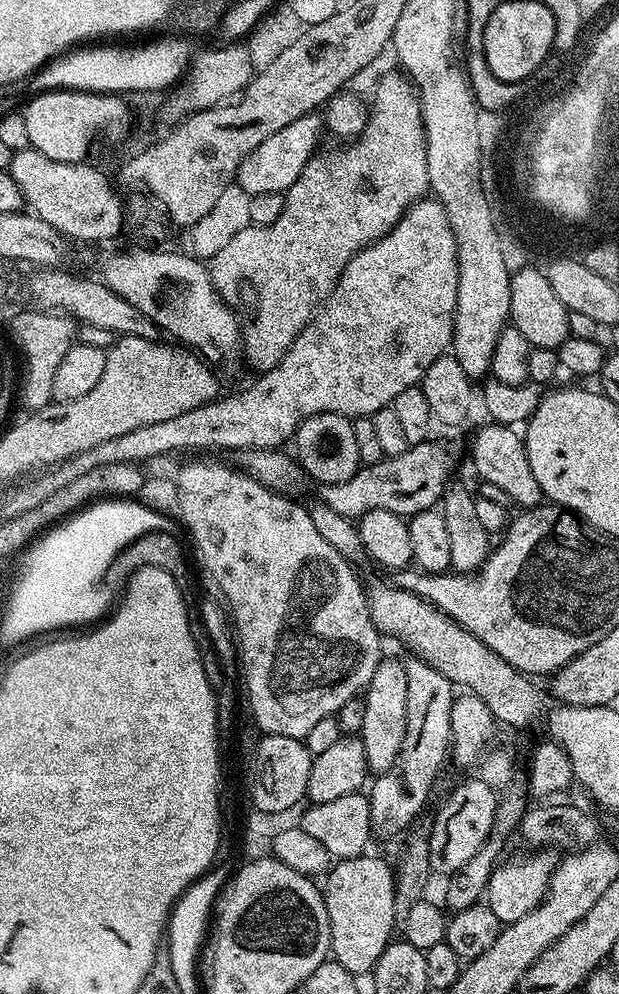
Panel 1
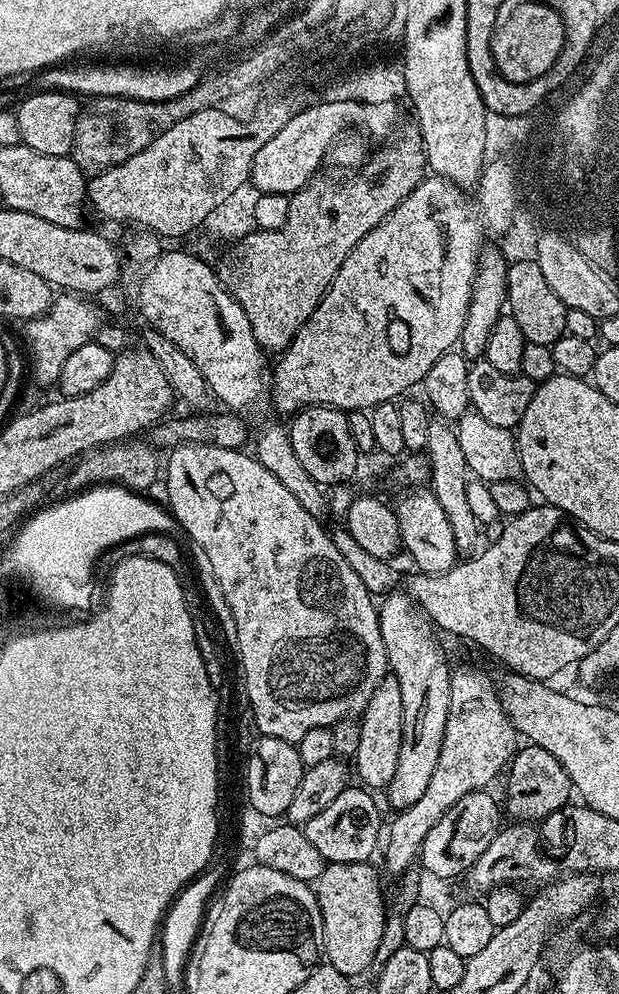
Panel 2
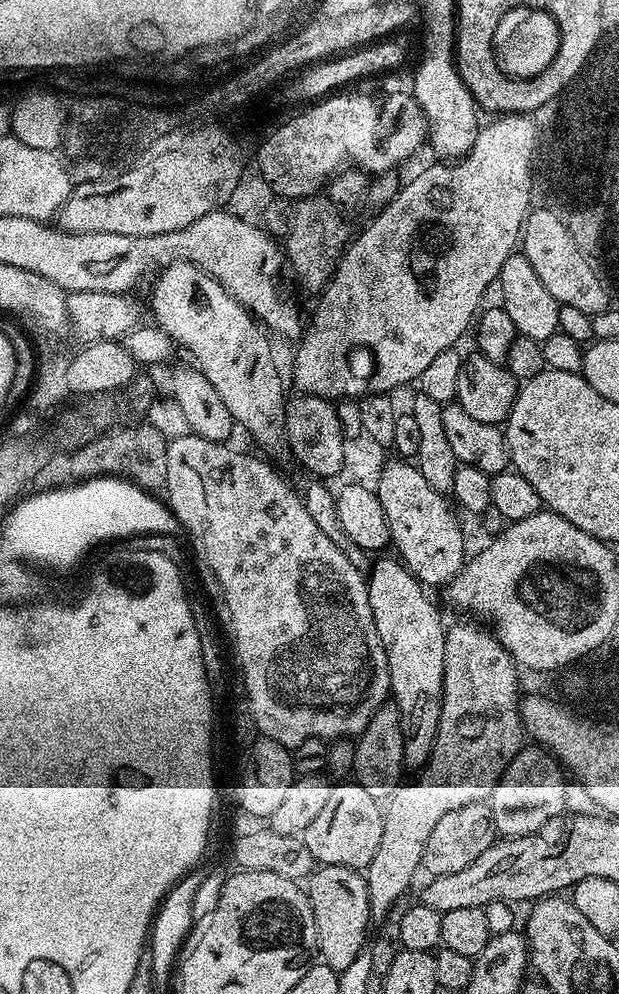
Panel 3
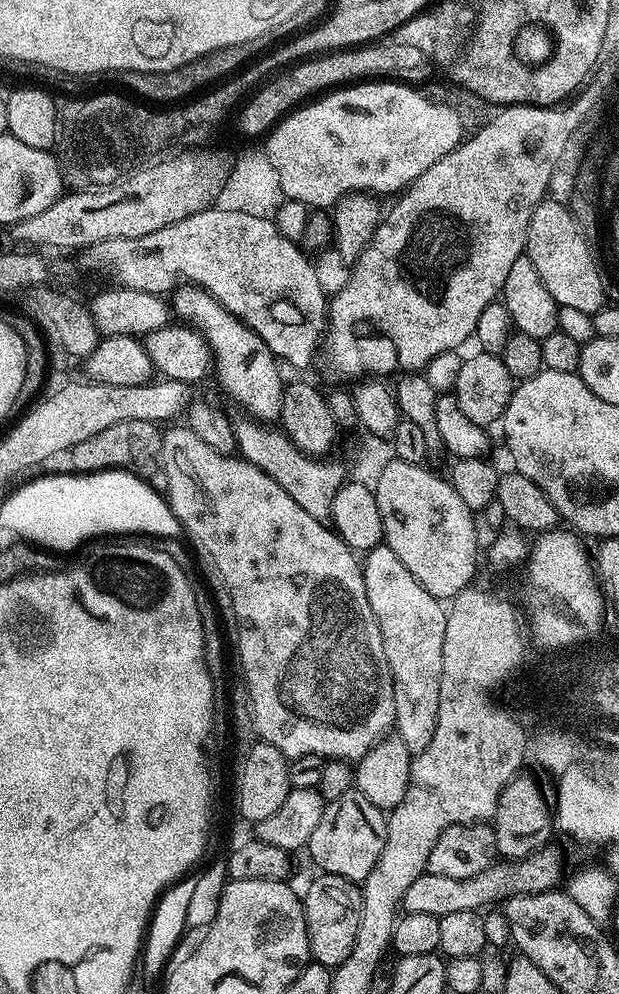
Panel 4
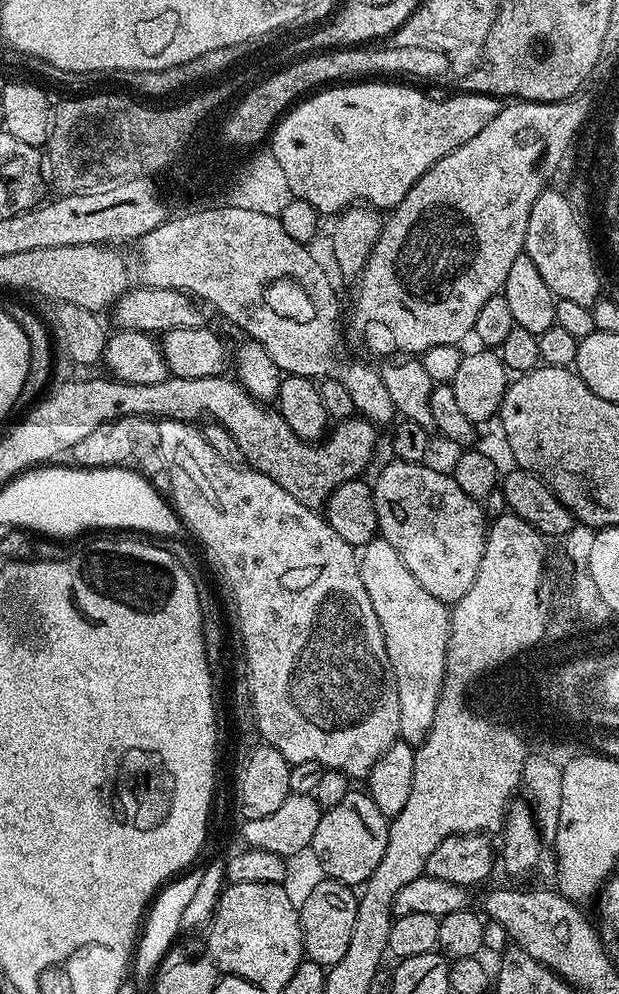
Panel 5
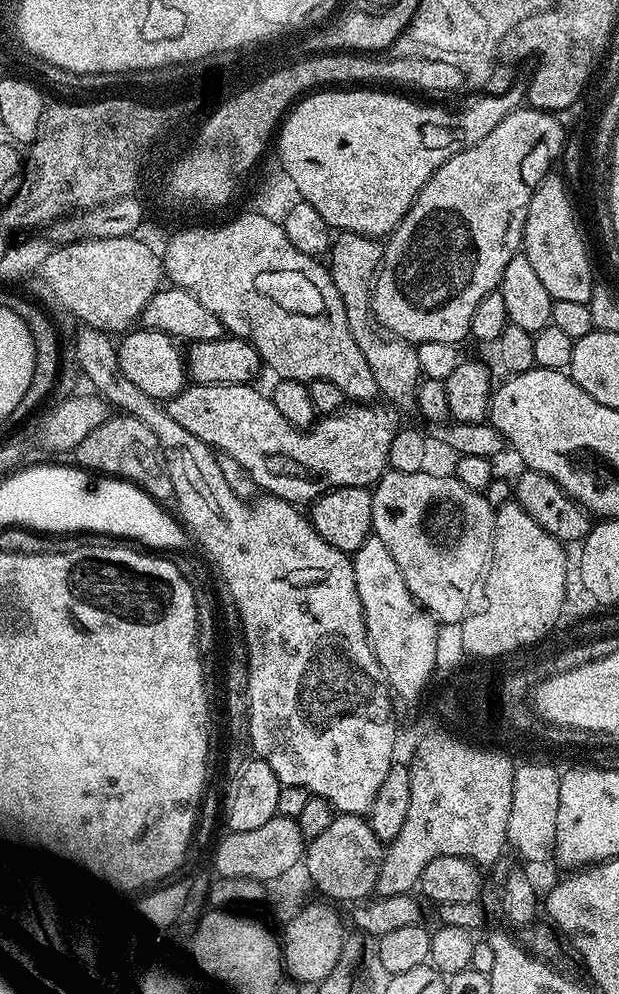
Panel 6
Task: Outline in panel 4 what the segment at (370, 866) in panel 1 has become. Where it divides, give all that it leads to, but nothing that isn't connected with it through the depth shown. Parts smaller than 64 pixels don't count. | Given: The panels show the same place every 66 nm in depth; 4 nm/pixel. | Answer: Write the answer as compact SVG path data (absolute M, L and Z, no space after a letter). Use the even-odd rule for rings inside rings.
M316 874L316 877L309 882L308 889L302 892L302 903L310 938L311 959L315 963L334 970L342 962L346 962L346 958L350 958L350 950L354 950L354 938L358 934L358 918L362 918L360 888L353 881L341 876Z

